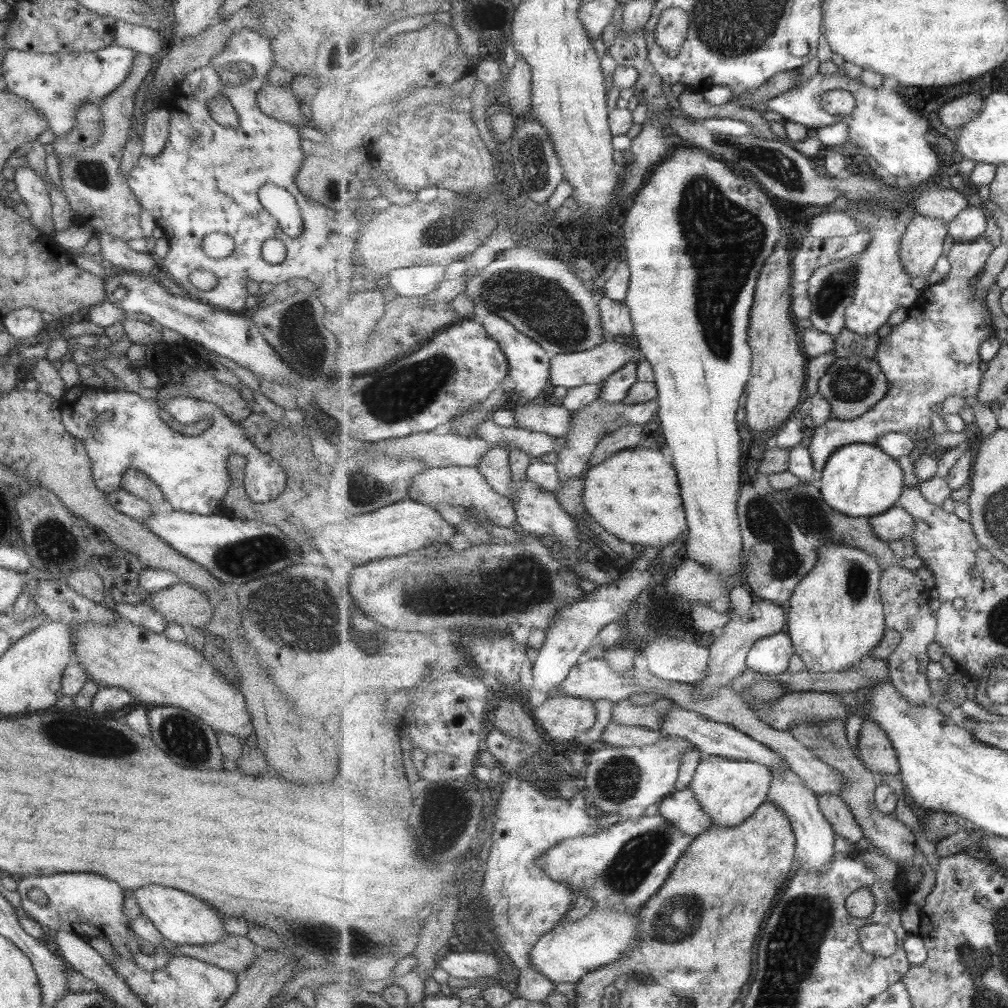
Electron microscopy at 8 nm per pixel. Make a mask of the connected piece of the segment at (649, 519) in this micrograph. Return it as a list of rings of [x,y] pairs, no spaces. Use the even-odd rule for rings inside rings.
[[[654,445],[616,453],[586,474],[585,504],[592,518],[630,544],[666,548],[690,534],[678,469]]]

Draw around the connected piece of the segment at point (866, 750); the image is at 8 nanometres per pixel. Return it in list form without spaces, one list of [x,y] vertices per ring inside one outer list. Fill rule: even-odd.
[[[867,720],[859,738],[860,758],[879,778],[887,773],[900,777],[902,764],[890,734],[878,722]]]

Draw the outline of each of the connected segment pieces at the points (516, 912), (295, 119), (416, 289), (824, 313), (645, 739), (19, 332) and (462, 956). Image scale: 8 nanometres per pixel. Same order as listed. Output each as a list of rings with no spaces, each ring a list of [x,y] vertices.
[[[518,770],[502,771],[502,774],[504,776],[508,774],[512,778],[508,780],[506,792],[502,794],[500,804],[496,808],[494,844],[486,863],[487,875],[483,884],[483,896],[486,904],[490,906],[489,920],[493,926],[493,932],[499,937],[503,951],[508,954],[515,966],[521,971],[518,986],[520,998],[529,1002],[546,1002],[556,991],[557,984],[534,967],[532,952],[543,936],[559,927],[565,920],[568,912],[572,910],[575,904],[577,894],[566,883],[552,879],[550,873],[544,867],[540,867],[538,861],[564,840],[578,838],[578,836],[592,836],[592,834],[596,836],[596,834],[604,832],[605,828],[598,826],[600,822],[598,822],[597,816],[600,817],[600,814],[592,811],[590,808],[591,799],[586,794],[578,794],[572,800],[562,799],[559,796],[558,798],[556,796],[552,798],[544,796],[534,784],[522,780]]]
[[[266,83],[257,94],[257,103],[265,115],[272,116],[292,125],[308,125],[310,118],[301,110],[304,99],[292,93],[293,84],[283,87]]]
[[[436,264],[400,268],[395,272],[392,272],[390,276],[388,276],[387,281],[391,282],[391,285],[396,290],[398,295],[404,297],[418,297],[421,299],[433,294],[437,290],[439,284],[446,280],[446,267],[446,265]]]
[[[855,255],[841,259],[840,261],[828,264],[820,268],[814,277],[810,280],[808,295],[813,301],[813,314],[811,322],[813,326],[828,332],[834,337],[844,332],[847,327],[847,311],[855,300],[855,291],[857,288],[855,272],[857,272],[857,261],[861,256]]]
[[[612,720],[601,737],[602,746],[645,747],[659,744],[664,732],[642,726],[621,726]]]
[[[26,307],[10,312],[1,322],[15,339],[40,335],[46,330],[47,325],[40,311]]]
[[[465,950],[446,951],[440,960],[440,966],[456,978],[484,980],[497,978],[500,974],[500,958],[494,952]]]

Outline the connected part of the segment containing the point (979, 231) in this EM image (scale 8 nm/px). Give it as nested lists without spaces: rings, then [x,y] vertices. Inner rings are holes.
[[[970,205],[949,225],[950,233],[957,243],[977,242],[986,235],[989,217],[985,206]]]

